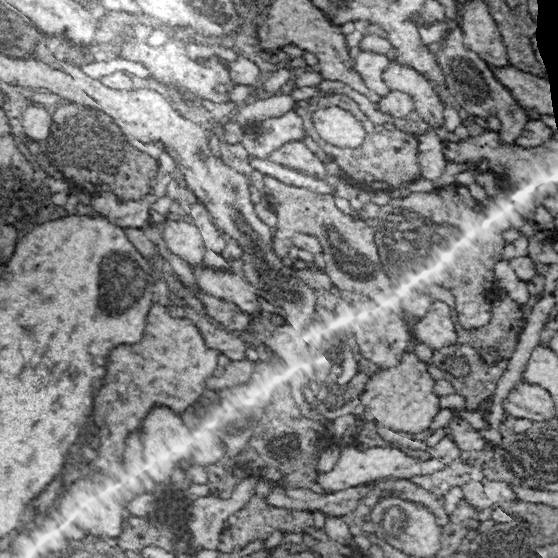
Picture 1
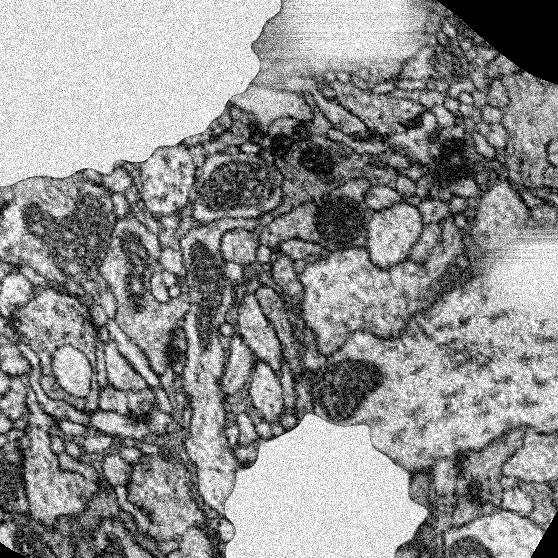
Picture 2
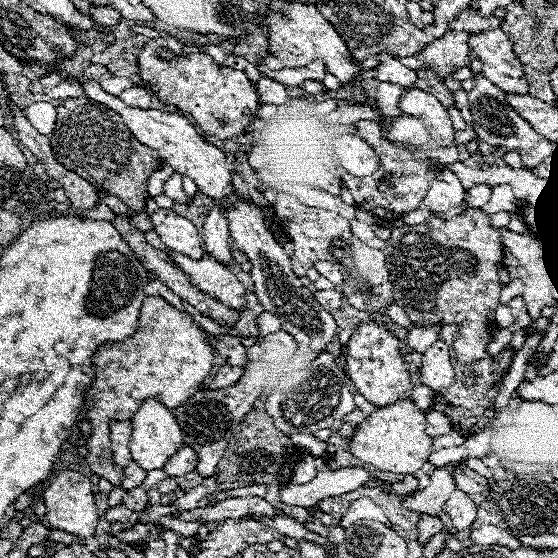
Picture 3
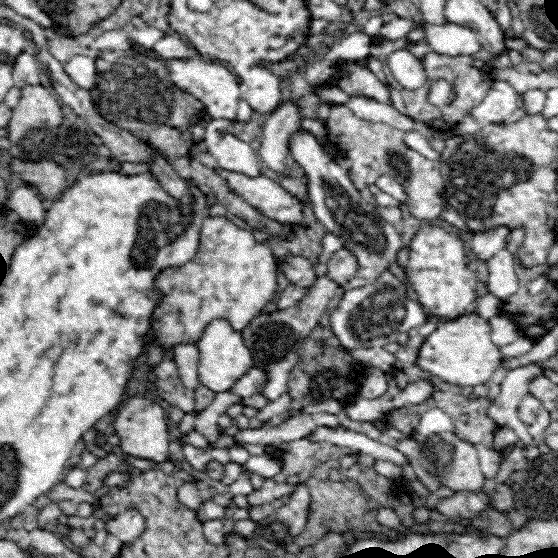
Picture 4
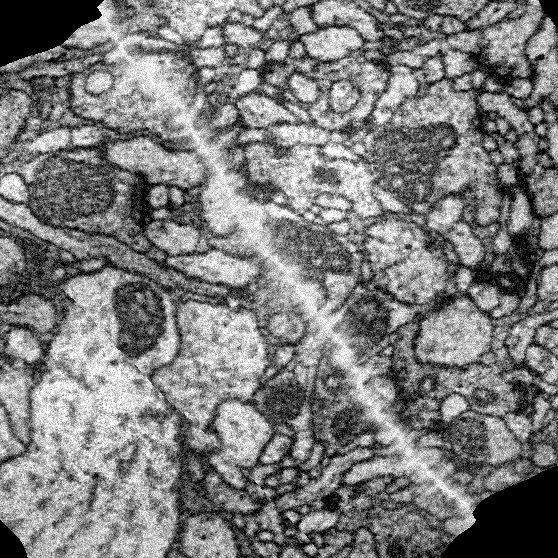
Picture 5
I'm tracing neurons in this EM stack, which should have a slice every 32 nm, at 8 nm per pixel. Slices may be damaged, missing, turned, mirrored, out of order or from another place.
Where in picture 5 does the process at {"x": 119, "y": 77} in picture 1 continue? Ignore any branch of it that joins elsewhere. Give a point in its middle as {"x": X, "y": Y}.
{"x": 86, "y": 137}

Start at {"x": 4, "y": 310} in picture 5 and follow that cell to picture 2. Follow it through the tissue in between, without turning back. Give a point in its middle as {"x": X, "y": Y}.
{"x": 414, "y": 491}

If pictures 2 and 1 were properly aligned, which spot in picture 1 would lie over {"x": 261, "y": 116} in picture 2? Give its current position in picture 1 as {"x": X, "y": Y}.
{"x": 354, "y": 453}

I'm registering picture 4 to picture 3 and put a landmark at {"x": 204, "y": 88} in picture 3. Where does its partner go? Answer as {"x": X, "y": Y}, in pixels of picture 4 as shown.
{"x": 242, "y": 34}

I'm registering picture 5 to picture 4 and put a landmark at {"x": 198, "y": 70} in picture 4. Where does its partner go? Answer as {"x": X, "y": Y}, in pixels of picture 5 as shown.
{"x": 122, "y": 146}

